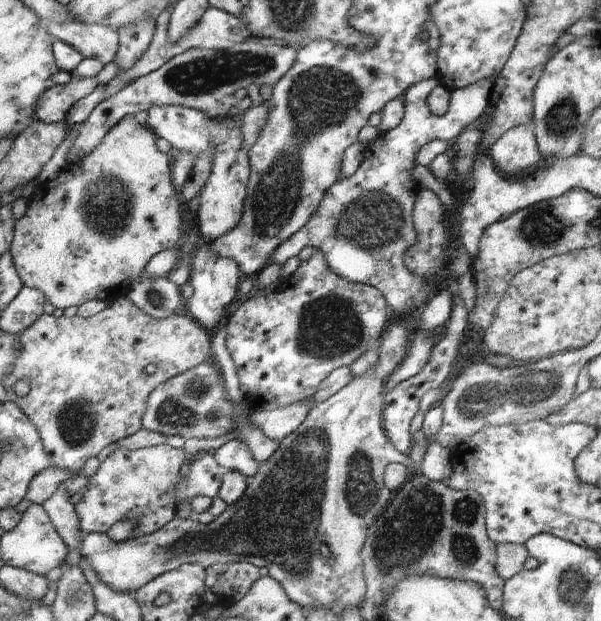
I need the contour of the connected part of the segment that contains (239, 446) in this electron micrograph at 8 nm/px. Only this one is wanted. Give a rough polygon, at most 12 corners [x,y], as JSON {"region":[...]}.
{"region":[[240,439],[212,451],[226,471],[255,476],[259,465]]}

